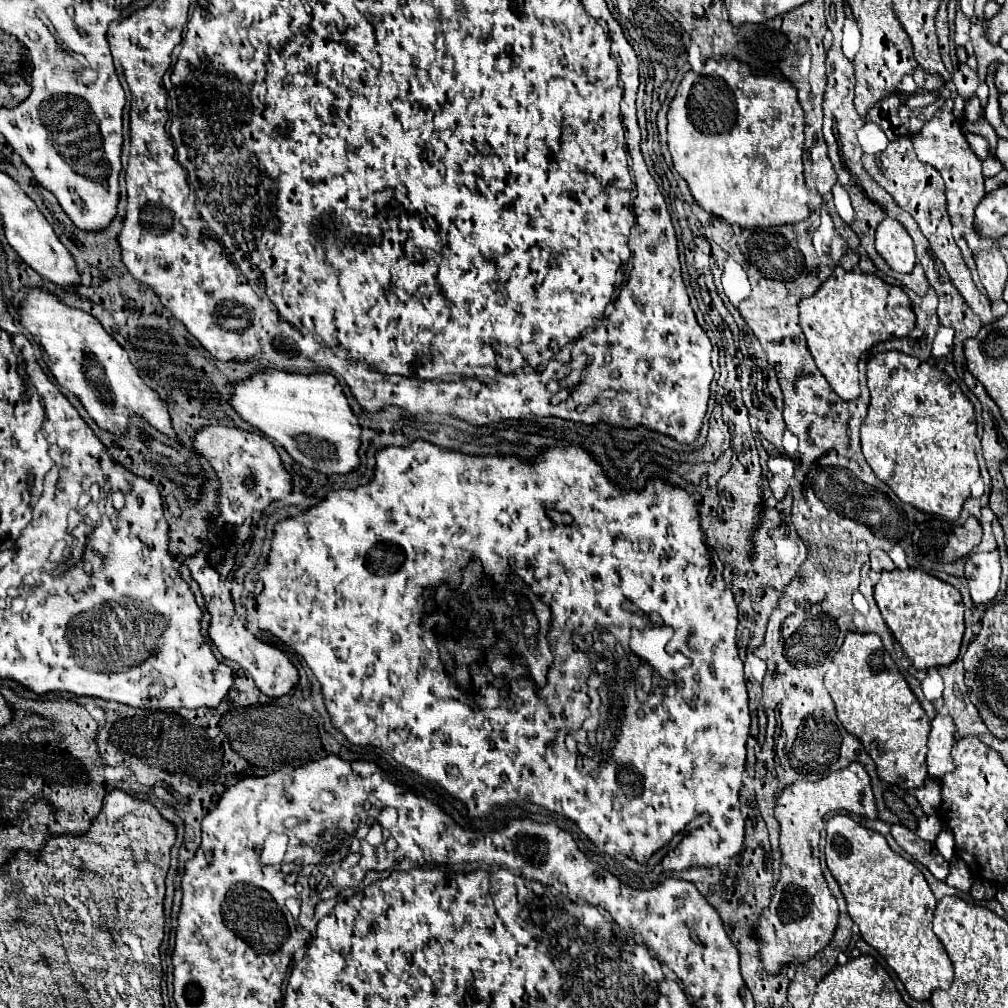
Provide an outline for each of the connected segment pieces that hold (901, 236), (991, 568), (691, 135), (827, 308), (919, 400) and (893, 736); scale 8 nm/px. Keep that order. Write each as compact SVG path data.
M884 219L876 229L876 251L898 273L910 273L916 265L914 243L902 223Z
M998 551L974 553L966 559L966 579L974 603L988 603L1000 589L1000 555Z
M708 59L704 65L702 73L696 71L688 71L676 91L674 101L670 103L670 111L668 111L668 147L670 147L670 155L674 161L674 169L684 177L684 181L690 187L690 193L694 195L696 203L706 209L708 213L720 217L722 221L730 223L730 225L740 225L740 227L778 227L778 225L786 225L786 223L796 223L796 221L804 221L810 215L808 209L808 187L804 183L804 175L802 175L802 149L804 149L804 111L798 103L796 97L796 87L786 79L786 77L778 77L778 75L756 75L746 63L738 61L738 59Z
M836 267L812 297L800 299L798 309L800 327L806 335L808 349L818 369L822 371L830 387L846 401L860 395L860 355L870 351L876 344L888 341L890 335L894 339L906 337L916 325L916 315L912 311L910 299L900 287L888 285L878 275L844 271L842 267Z
M888 351L872 356L866 364L867 386L870 391L868 415L860 427L862 453L880 481L916 509L932 515L940 515L948 521L960 517L962 505L968 499L974 481L978 481L978 459L976 459L976 419L974 405L962 393L960 385L950 379L944 371L910 357L900 351Z
M850 631L844 645L834 655L824 675L824 683L836 703L840 723L862 741L864 749L878 765L880 779L902 789L922 787L928 777L926 743L930 721L906 679L894 665L890 653L884 649L882 639L874 633Z

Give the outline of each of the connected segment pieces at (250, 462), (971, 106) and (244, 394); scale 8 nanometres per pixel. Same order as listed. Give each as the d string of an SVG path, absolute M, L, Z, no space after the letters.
M202 427L194 437L194 455L206 459L218 475L220 499L216 523L240 527L244 523L256 523L262 511L278 499L284 499L292 491L290 473L284 469L274 445L252 431L230 427Z
M974 95L974 97L970 97L970 99L966 101L964 117L966 117L968 121L972 121L972 123L976 123L976 121L984 119L984 107L980 105L980 101L978 101L978 97L976 97L976 95Z
M264 369L242 379L242 383L234 383L234 387L230 387L228 403L242 421L278 441L288 455L306 469L332 475L348 473L360 465L360 423L352 413L338 379L330 373L300 375Z

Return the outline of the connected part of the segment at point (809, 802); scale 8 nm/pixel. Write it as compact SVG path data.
M850 763L850 767L830 773L816 783L794 781L776 801L774 815L780 821L782 875L774 887L770 907L756 925L756 935L762 943L760 955L770 973L776 973L784 963L792 967L804 963L834 937L840 911L820 865L820 829L824 815L830 811L848 811L866 819L878 819L870 775L862 763Z

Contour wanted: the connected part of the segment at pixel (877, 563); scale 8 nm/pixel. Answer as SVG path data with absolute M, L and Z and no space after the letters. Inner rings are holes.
M876 549L870 553L870 565L872 565L872 571L884 571L884 569L894 569L894 561L888 557L888 553L884 553L882 549Z

